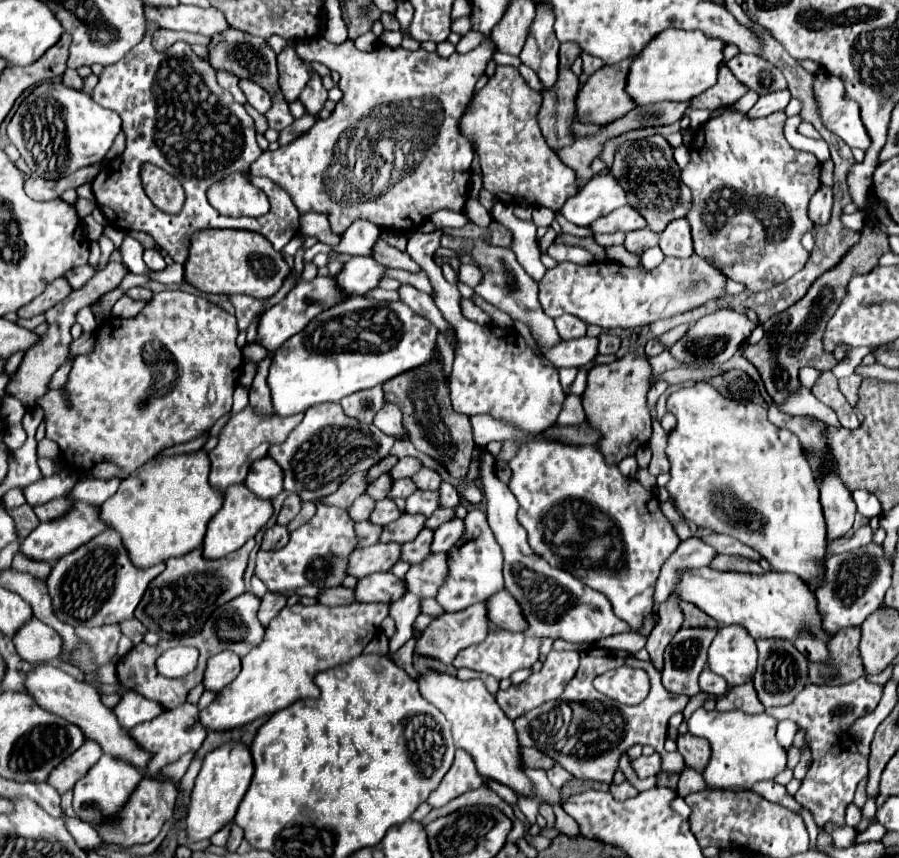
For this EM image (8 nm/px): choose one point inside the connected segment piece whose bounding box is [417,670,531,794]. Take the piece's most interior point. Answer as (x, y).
(479, 726)

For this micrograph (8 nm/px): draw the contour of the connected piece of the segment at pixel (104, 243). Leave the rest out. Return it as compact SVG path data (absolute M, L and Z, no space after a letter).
M101 236L99 238L99 244L101 244L101 260L99 260L99 270L107 264L107 258L109 258L109 254L115 250L115 246L113 246L113 242L111 242L111 238L107 238L107 236Z

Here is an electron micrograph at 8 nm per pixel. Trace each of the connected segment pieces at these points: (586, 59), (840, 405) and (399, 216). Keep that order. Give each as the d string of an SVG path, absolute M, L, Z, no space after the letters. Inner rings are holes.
M581 54L581 58L583 58L583 72L581 72L579 80L581 80L581 84L585 84L587 78L589 78L595 70L599 70L599 68L603 66L603 62L599 62L599 58L589 56L589 54Z
M823 372L819 376L819 380L813 386L813 394L817 396L817 400L821 400L823 404L831 406L837 412L843 428L857 428L859 426L859 420L855 416L853 406L841 394L841 390L837 386L837 378L831 372Z
M323 36L301 40L297 44L297 54L303 62L321 62L341 74L339 88L343 98L337 102L331 116L327 120L317 120L307 134L303 132L287 146L279 146L275 152L263 152L261 158L251 164L251 174L265 176L281 186L291 196L299 214L327 214L335 234L343 234L355 220L369 220L379 228L411 234L419 230L437 210L447 208L453 212L463 212L467 186L471 180L469 168L473 160L473 148L459 134L457 122L463 116L465 106L473 96L475 82L485 72L493 50L495 44L485 40L467 54L455 52L449 58L441 58L437 52L425 52L423 48L411 52L403 46L391 48L387 44L377 44L373 50L361 52L355 48L353 40L345 40L343 44L333 44ZM385 116L393 116L393 124L387 124ZM371 130L395 140L393 164L387 164L379 152L369 150L371 140L375 140L371 138Z

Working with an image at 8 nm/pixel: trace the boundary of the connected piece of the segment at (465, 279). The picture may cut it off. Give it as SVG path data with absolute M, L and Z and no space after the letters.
M461 264L459 266L459 280L473 288L475 282L479 282L479 270L475 270L475 266L471 266L471 264Z

